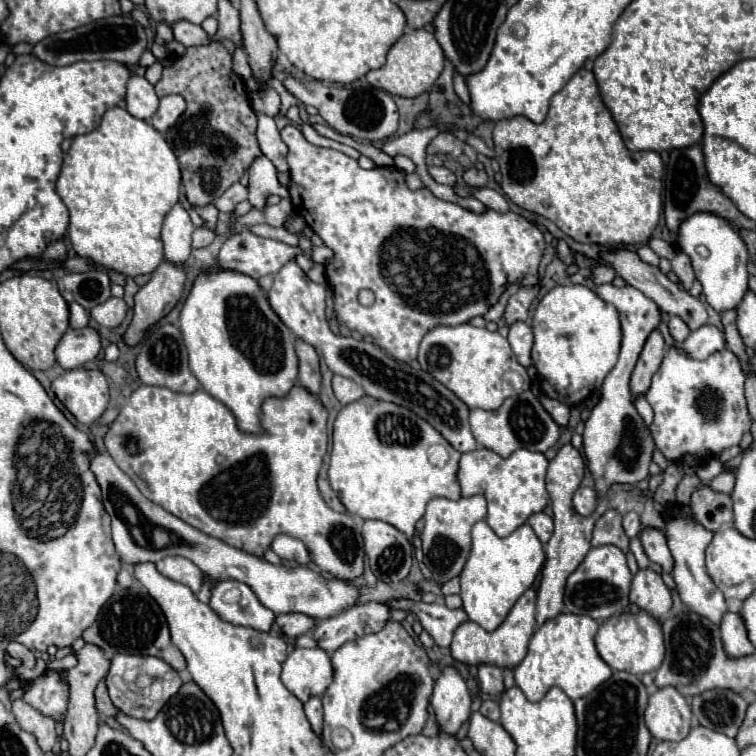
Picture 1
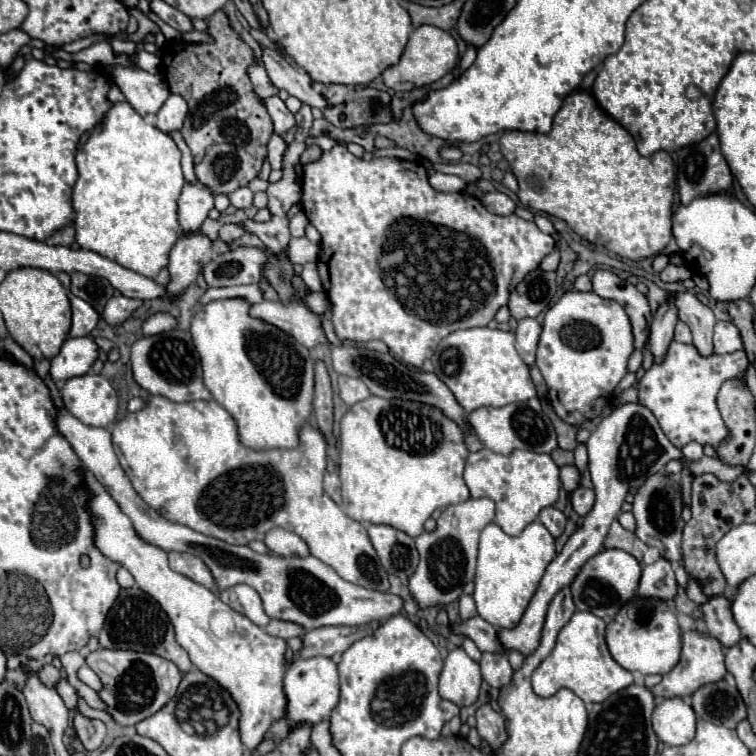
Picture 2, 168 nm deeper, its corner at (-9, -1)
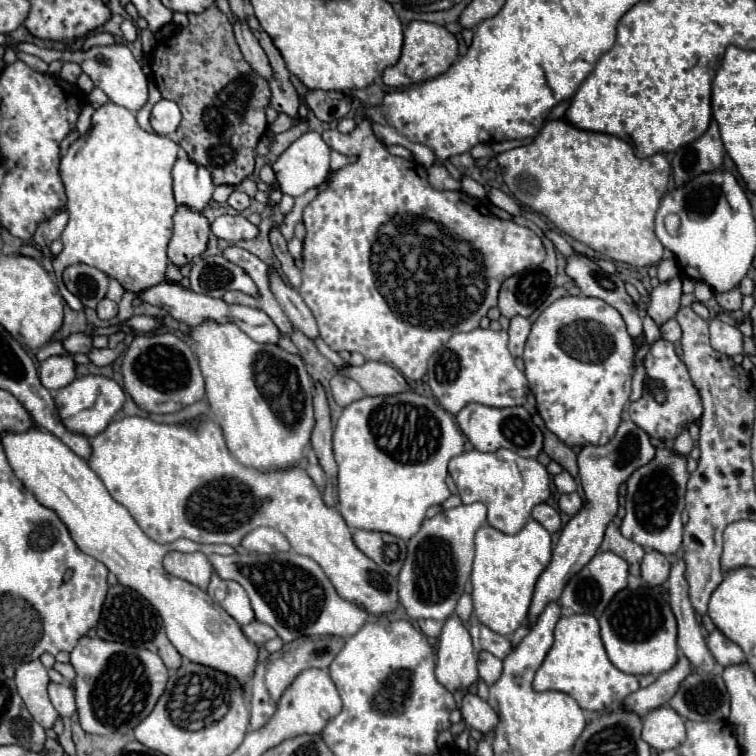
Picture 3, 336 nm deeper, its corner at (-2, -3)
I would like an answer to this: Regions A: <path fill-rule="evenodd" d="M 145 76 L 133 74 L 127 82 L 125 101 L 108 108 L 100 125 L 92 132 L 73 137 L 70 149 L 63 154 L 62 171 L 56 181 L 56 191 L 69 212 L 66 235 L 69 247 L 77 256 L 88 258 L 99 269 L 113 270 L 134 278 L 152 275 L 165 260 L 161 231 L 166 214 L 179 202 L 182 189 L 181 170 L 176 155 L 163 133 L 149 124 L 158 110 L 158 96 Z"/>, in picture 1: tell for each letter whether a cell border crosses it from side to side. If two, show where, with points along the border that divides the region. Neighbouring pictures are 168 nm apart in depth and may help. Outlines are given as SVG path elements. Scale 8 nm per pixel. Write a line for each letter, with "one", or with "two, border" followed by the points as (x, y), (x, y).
A: two, border (123, 104), (130, 114), (148, 121)

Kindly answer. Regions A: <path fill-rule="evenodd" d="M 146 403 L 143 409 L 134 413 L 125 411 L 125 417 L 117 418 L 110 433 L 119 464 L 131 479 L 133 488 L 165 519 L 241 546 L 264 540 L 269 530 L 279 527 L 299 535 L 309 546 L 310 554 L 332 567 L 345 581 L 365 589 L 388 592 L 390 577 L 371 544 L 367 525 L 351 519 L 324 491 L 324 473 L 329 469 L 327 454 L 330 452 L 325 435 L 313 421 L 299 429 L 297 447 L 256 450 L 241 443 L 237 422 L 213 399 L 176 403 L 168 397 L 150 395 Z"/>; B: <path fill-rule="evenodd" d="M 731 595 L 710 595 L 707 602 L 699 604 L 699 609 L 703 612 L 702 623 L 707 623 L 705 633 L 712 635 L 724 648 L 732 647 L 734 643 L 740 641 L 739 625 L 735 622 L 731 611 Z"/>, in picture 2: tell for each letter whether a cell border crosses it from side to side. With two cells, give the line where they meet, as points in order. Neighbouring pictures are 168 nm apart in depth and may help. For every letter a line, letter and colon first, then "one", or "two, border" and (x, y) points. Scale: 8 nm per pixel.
A: one
B: one

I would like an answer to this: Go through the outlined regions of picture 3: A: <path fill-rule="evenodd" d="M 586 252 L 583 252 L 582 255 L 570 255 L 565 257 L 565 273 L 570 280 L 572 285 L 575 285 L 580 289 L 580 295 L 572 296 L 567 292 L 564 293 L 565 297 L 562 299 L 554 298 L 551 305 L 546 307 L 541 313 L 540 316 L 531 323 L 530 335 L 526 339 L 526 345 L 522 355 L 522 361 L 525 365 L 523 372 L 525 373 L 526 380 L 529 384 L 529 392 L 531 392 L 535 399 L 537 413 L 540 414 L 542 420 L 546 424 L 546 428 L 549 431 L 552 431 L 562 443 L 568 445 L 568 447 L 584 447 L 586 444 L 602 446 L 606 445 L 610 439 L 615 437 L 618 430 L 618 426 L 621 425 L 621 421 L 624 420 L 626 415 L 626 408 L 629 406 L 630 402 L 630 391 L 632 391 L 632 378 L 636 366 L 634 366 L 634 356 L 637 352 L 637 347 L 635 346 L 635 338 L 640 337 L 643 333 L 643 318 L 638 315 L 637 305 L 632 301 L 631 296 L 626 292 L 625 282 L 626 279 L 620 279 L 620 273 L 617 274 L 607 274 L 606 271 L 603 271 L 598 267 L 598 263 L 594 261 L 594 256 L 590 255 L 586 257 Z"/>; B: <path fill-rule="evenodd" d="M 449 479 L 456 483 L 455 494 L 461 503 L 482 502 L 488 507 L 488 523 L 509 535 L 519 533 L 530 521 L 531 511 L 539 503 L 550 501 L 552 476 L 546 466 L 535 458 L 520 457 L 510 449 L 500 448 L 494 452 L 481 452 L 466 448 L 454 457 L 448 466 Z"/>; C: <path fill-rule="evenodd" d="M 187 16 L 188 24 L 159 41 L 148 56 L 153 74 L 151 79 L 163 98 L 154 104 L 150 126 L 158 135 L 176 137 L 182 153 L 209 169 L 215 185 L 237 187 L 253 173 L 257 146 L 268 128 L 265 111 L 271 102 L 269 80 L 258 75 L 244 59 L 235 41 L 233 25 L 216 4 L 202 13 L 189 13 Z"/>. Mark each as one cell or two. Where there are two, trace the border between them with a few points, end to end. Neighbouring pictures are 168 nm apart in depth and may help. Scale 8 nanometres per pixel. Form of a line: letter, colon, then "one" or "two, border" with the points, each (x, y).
A: two, border (580, 295), (601, 298), (607, 302), (619, 314), (627, 331), (634, 338)
B: one
C: two, border (163, 99), (172, 100), (180, 109), (181, 119), (173, 134), (174, 136)

